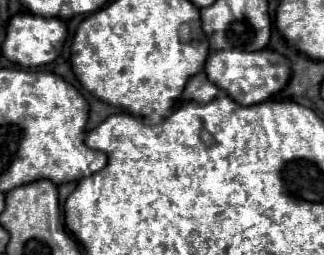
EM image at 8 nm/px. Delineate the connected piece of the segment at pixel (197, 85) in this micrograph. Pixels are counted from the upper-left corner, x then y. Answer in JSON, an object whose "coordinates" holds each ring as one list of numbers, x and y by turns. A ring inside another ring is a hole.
{"coordinates":[[199,72,187,82,183,90,183,100,195,100,205,104,205,102,211,102,217,94,219,94,219,88,207,80,205,72]]}

